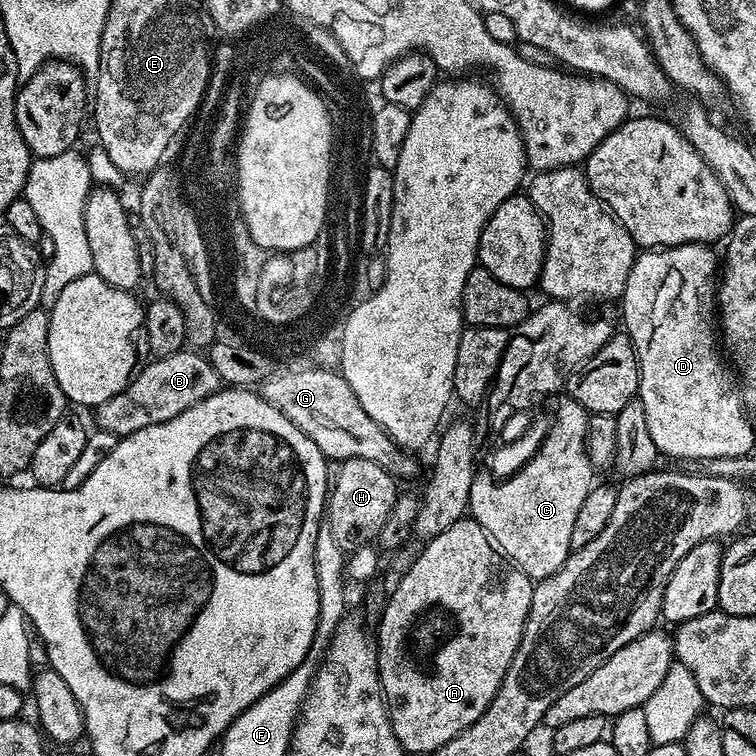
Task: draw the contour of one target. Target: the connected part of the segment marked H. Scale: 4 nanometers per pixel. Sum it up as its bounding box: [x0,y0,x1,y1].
[326,458,398,550]

